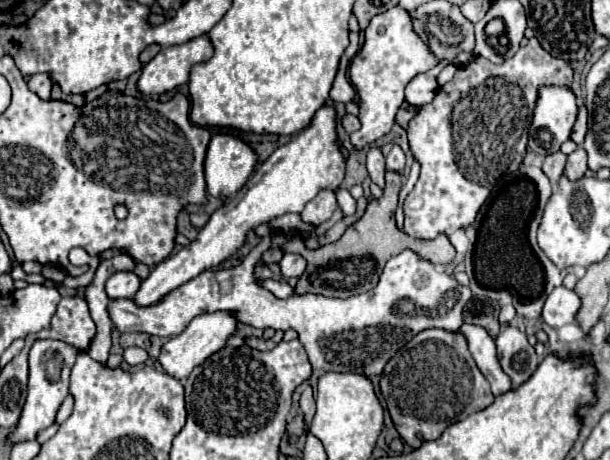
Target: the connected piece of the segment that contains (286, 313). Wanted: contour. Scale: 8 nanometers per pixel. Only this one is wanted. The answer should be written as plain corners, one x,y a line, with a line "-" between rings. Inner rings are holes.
263,236
239,266
205,270
197,278
171,290
153,306
137,306
131,298
109,300
107,310
111,324
119,332
147,332
167,338
181,334
187,324
203,312
233,312
239,322
253,328
273,328
283,332
293,328
305,346
313,370
355,372
365,374
367,378
379,376
389,358
421,330
443,328
457,332
463,324
463,306
471,298
469,286
463,286
453,276
439,272
435,264
421,258
413,250
403,250
393,256
385,266
379,284
369,292
345,300
317,294
295,294
281,300
259,286
253,278
255,262
269,248
271,236
-
335,334
337,340
327,340

